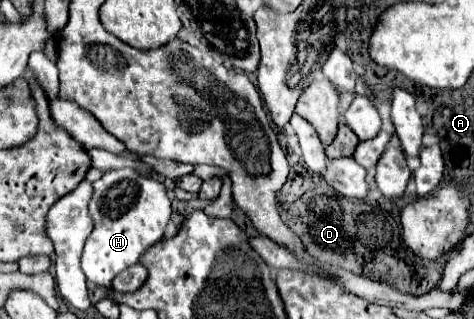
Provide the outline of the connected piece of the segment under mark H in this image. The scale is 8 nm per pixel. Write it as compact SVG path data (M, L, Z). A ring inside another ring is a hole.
M133 169L107 171L93 183L89 215L93 219L93 231L85 241L81 269L89 283L111 289L117 273L135 265L145 249L161 241L171 217L171 201L165 185L153 177L145 177Z

